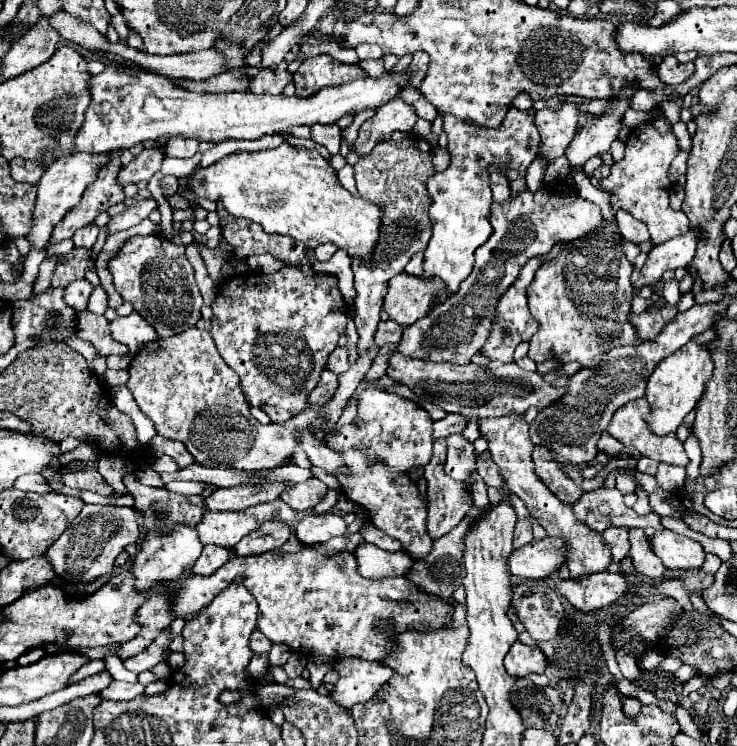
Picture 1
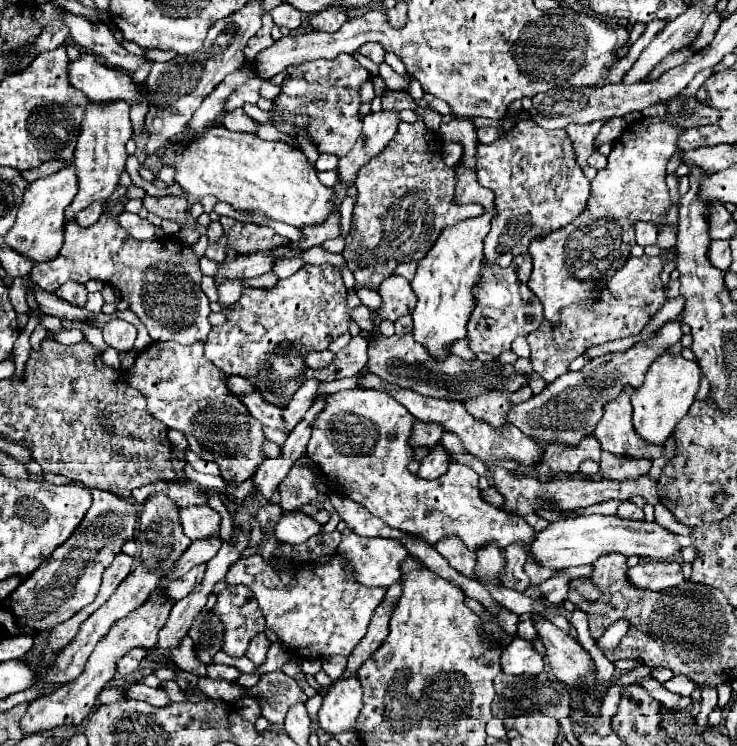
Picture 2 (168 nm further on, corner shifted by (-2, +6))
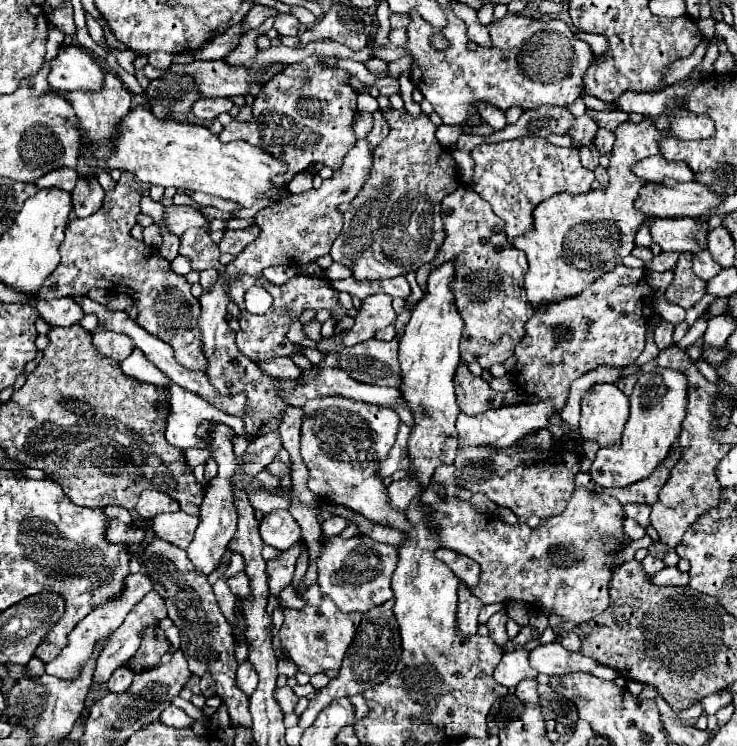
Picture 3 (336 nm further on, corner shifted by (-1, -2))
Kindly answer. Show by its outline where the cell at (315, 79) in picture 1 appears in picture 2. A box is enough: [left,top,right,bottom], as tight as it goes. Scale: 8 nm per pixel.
[270,54,368,158]

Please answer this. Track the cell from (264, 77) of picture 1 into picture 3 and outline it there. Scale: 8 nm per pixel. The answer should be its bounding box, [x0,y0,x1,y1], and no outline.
[193,98,235,122]

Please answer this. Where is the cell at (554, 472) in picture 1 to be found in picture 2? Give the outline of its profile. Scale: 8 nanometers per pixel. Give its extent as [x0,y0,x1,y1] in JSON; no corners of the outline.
[358,370,542,466]

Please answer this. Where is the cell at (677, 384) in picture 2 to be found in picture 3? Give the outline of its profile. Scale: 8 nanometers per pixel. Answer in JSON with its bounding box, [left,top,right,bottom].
[591,368,687,486]

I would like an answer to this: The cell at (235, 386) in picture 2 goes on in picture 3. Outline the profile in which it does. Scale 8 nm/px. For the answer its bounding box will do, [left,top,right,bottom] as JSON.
[39,184,207,372]

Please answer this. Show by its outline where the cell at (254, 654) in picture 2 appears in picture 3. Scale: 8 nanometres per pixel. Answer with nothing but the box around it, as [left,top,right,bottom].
[237,660,257,696]

